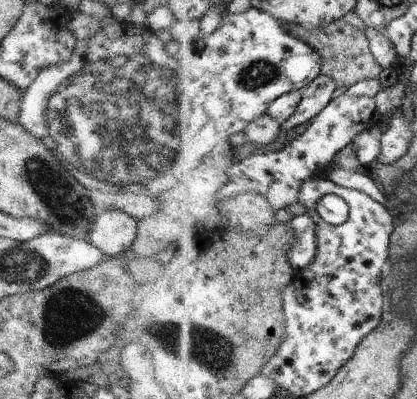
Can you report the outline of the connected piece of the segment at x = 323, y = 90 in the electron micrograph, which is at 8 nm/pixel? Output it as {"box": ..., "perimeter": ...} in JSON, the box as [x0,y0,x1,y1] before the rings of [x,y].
{"box":[282,75,338,130],"perimeter":[[[320,75],[310,86],[303,88],[304,100],[300,103],[298,112],[282,128],[290,130],[301,124],[307,124],[319,114],[322,114],[336,96],[338,84],[332,76]]]}

